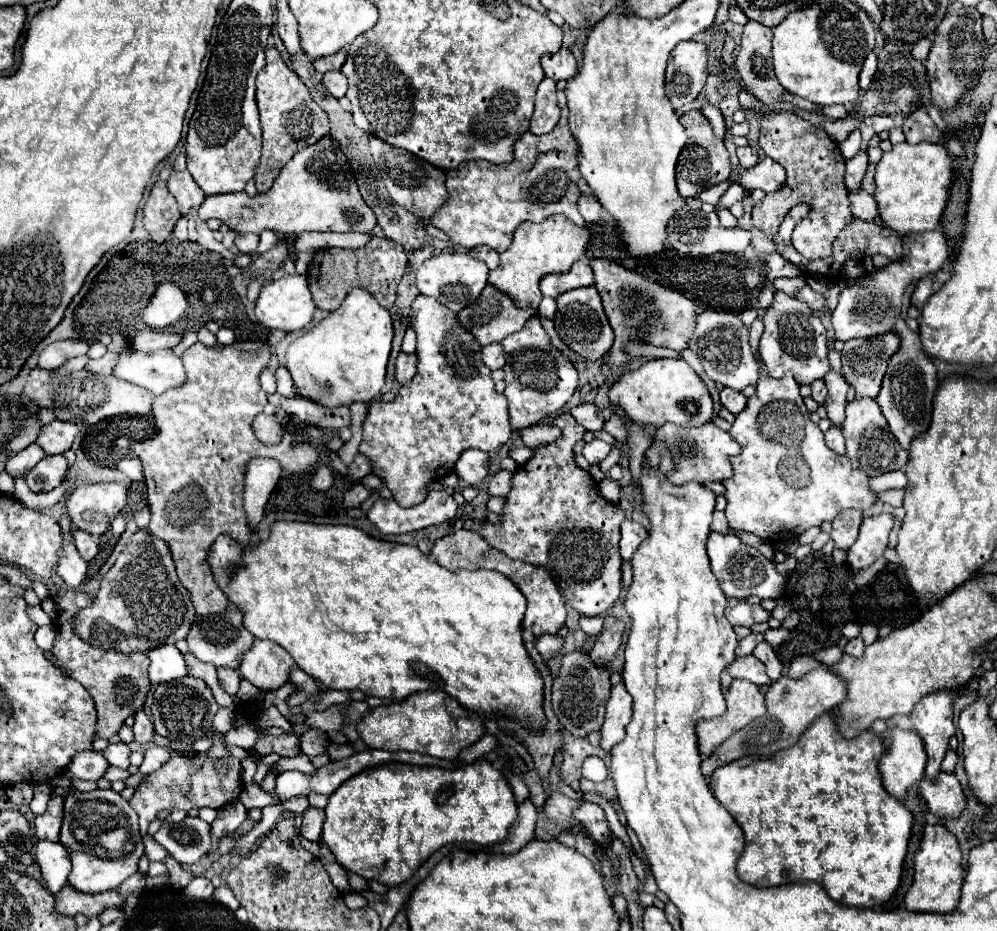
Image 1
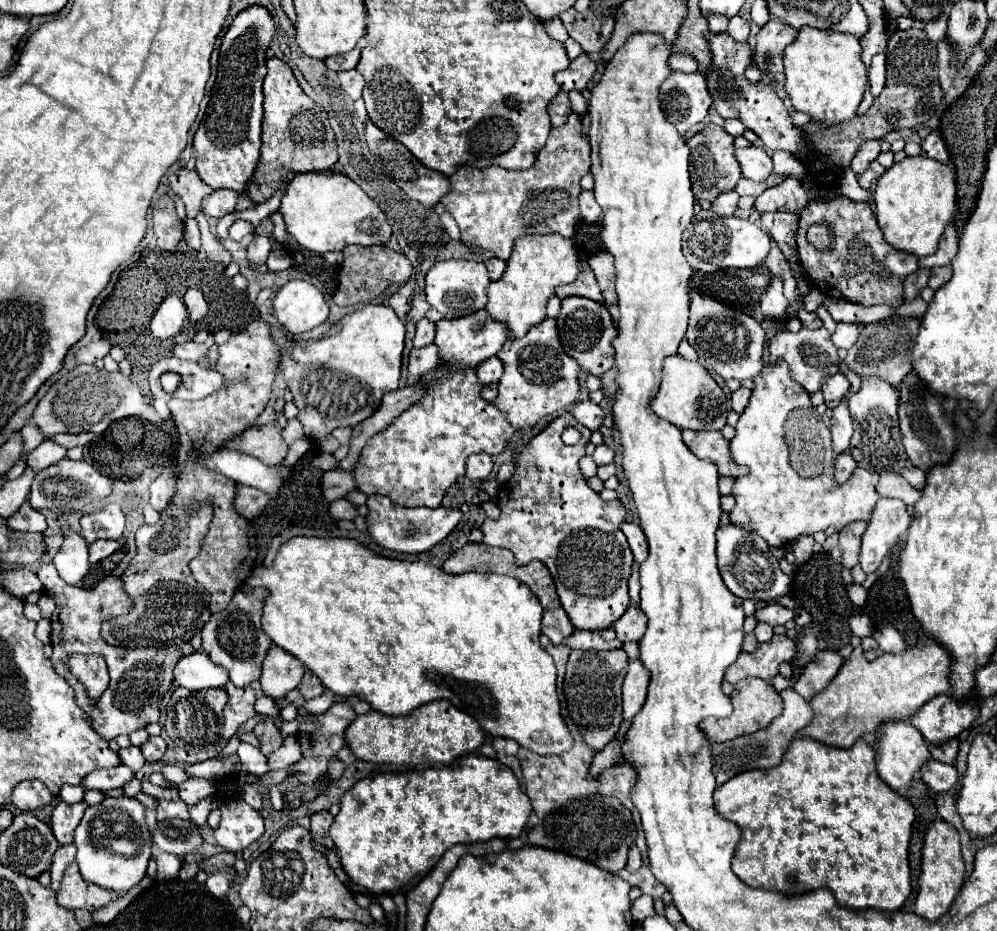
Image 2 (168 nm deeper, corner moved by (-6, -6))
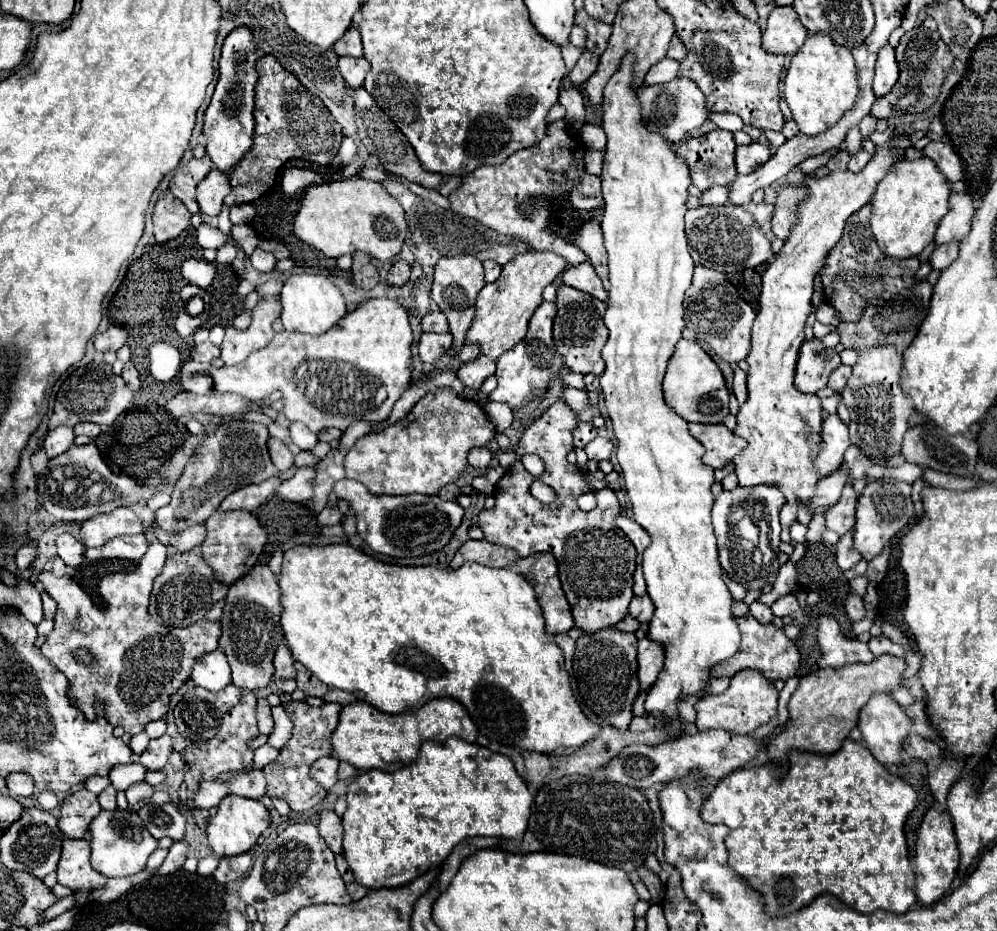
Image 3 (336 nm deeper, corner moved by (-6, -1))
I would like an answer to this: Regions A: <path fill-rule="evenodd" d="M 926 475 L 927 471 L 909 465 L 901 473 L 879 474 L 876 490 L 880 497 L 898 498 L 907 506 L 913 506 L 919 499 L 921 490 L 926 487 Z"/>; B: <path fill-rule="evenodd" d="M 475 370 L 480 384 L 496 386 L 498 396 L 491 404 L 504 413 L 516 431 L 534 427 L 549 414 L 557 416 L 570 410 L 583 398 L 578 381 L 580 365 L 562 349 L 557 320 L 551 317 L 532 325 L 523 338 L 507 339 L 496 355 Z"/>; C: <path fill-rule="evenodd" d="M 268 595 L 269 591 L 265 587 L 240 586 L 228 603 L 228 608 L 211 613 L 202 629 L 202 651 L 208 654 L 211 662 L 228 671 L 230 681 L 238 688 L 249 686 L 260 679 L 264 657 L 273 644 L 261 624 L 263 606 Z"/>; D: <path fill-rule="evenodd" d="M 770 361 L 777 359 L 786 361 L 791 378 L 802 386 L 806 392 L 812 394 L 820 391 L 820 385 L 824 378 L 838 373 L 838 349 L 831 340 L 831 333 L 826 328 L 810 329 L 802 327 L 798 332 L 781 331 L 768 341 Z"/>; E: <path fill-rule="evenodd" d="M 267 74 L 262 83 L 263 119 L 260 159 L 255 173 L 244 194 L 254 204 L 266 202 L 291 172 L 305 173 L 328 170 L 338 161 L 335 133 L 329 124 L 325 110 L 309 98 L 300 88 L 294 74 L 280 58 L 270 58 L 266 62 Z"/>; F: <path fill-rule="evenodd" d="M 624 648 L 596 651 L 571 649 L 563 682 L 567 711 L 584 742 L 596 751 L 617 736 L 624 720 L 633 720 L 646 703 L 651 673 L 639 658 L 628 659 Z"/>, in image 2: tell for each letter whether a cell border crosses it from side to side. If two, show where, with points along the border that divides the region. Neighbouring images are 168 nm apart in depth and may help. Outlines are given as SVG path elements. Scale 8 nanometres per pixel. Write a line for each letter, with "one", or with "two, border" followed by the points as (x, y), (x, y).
A: two, border (901, 473), (910, 484), (920, 491)
B: two, border (495, 356), (503, 366), (503, 371), (496, 385)
C: one
D: one
E: one
F: two, border (629, 660), (621, 684), (620, 716), (623, 719)

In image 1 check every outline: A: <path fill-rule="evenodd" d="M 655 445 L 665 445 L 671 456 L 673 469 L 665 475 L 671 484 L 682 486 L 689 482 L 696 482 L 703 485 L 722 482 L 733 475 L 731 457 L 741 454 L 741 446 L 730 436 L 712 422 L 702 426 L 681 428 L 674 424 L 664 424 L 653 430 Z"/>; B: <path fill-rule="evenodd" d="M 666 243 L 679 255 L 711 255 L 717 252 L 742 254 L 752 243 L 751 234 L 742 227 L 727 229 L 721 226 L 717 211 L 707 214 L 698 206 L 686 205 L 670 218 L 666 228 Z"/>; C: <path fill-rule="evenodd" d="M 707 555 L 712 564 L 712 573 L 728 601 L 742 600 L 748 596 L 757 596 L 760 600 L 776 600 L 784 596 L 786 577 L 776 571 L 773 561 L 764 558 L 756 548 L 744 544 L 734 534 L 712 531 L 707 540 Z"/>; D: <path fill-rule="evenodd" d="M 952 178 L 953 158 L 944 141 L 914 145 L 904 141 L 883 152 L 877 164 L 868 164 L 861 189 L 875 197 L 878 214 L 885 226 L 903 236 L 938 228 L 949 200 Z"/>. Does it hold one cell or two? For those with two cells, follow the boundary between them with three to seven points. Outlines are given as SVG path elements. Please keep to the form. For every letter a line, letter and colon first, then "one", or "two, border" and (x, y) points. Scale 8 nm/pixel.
A: one
B: one
C: one
D: two, border (875, 164), (874, 180), (875, 196)

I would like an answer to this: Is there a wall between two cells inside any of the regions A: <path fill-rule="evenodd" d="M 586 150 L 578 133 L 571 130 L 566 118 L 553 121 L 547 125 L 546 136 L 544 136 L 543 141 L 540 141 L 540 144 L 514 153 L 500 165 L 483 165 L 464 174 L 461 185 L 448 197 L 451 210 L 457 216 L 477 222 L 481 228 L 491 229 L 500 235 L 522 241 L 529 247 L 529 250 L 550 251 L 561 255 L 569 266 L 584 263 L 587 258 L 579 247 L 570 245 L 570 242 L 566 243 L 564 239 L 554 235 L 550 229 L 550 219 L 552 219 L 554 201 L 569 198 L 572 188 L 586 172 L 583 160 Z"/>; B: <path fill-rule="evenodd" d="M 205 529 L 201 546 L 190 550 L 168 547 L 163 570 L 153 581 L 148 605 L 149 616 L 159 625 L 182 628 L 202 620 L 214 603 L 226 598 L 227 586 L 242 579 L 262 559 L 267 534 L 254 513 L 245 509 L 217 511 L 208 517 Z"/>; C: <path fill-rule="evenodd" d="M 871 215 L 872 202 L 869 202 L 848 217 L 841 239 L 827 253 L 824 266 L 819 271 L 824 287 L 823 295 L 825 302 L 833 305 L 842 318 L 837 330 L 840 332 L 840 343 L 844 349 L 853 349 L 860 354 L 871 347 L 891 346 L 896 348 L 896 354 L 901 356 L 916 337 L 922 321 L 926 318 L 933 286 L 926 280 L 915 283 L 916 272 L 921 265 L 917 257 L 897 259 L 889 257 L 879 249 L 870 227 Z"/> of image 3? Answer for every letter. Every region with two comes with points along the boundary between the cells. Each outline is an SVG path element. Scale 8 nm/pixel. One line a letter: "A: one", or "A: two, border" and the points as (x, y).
A: one
B: two, border (201, 546), (201, 556), (211, 569), (212, 577), (226, 586)
C: two, border (914, 281), (911, 285), (881, 304), (868, 306), (857, 320), (842, 322)

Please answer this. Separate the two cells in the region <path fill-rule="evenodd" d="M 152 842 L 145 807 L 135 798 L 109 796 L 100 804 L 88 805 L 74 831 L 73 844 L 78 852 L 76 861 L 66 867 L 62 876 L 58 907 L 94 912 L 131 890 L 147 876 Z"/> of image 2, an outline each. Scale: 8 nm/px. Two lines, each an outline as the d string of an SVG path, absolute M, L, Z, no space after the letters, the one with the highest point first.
M126 795L119 797L106 797L100 804L88 805L88 809L84 811L80 823L74 831L73 844L78 849L76 854L77 866L80 875L86 882L96 884L101 888L112 890L118 895L128 892L136 884L140 883L147 876L148 861L151 859L152 846L151 833L146 824L145 807L141 802L133 797Z
M72 862L62 876L61 886L57 893L58 907L76 911L78 909L94 912L107 906L118 898L112 890L101 888L86 882L80 875L77 862Z

